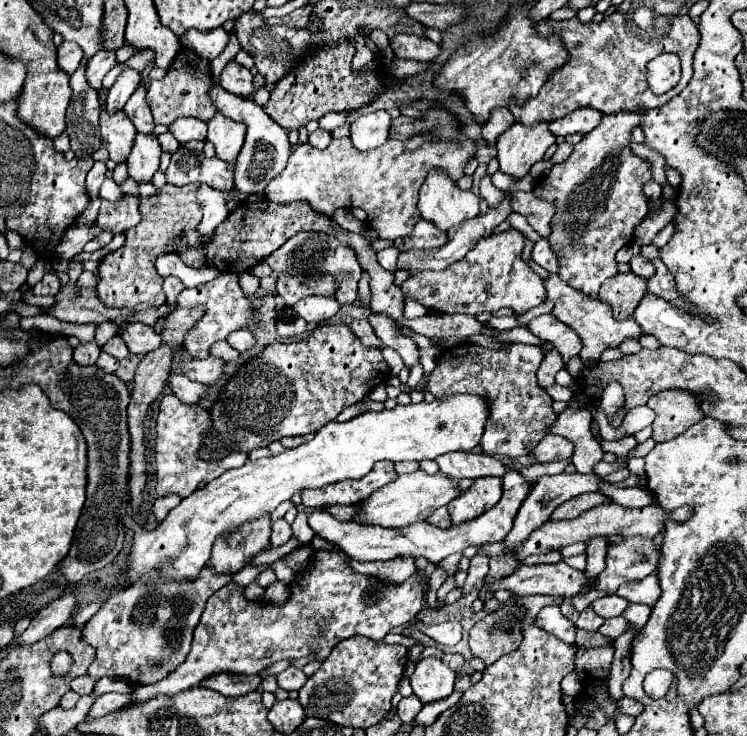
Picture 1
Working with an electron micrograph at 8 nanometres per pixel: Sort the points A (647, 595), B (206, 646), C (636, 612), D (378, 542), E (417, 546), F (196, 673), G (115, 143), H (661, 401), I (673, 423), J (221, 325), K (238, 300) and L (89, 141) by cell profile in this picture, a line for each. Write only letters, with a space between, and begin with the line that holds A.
A
B F
C
D E
G
H I
J K
L

